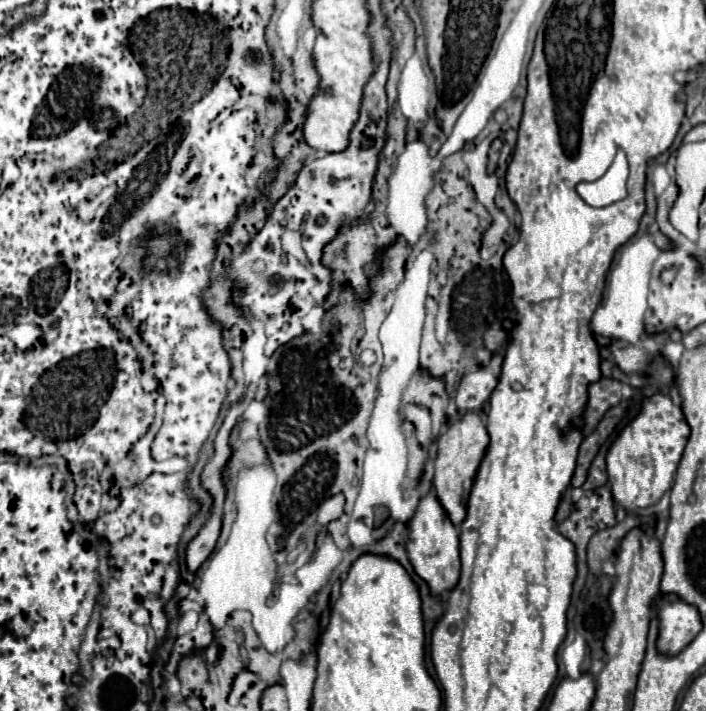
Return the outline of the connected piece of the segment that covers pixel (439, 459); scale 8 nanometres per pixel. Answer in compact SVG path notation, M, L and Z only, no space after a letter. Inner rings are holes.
M478 411L464 413L460 419L450 423L446 431L436 439L436 461L434 461L436 471L434 471L432 487L454 525L460 525L462 519L466 517L468 495L486 447L488 447L488 431Z

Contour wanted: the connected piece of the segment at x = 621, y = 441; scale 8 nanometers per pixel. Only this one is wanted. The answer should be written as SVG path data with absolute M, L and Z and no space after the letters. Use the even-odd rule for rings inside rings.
M656 393L652 397L644 397L640 413L618 433L606 453L608 479L612 483L616 505L636 511L638 507L658 503L660 497L672 487L688 433L690 429L684 421L684 413L680 405L674 403L672 395Z

